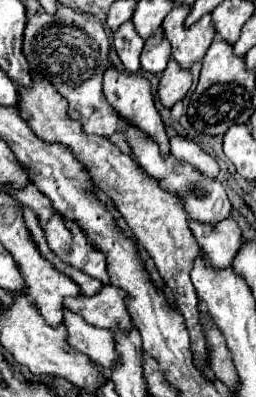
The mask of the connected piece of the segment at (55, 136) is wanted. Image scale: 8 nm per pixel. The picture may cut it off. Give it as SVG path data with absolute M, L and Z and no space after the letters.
M35 76L35 88L31 88L31 92L19 92L19 98L21 98L19 100L21 118L31 126L35 136L39 136L41 140L59 142L59 144L69 146L75 152L75 156L79 156L79 160L83 160L83 164L87 164L87 168L91 168L91 172L95 172L95 180L99 180L99 184L103 184L103 192L107 192L107 196L115 196L115 200L119 200L119 204L123 204L121 214L123 214L123 220L127 222L129 232L133 234L137 244L153 258L157 272L161 274L163 282L171 288L171 292L175 296L175 304L185 318L187 330L191 334L191 352L195 356L193 358L195 366L205 376L211 376L209 366L207 366L209 348L207 348L207 340L205 340L203 326L201 326L197 294L195 294L195 288L189 280L191 268L193 268L195 260L203 254L203 250L199 248L199 244L189 228L185 200L177 194L163 190L159 186L159 180L145 174L141 170L141 166L131 156L123 154L105 136L87 134L79 122L75 122L67 116L67 100L63 100L63 96L59 96L57 90L47 80Z

